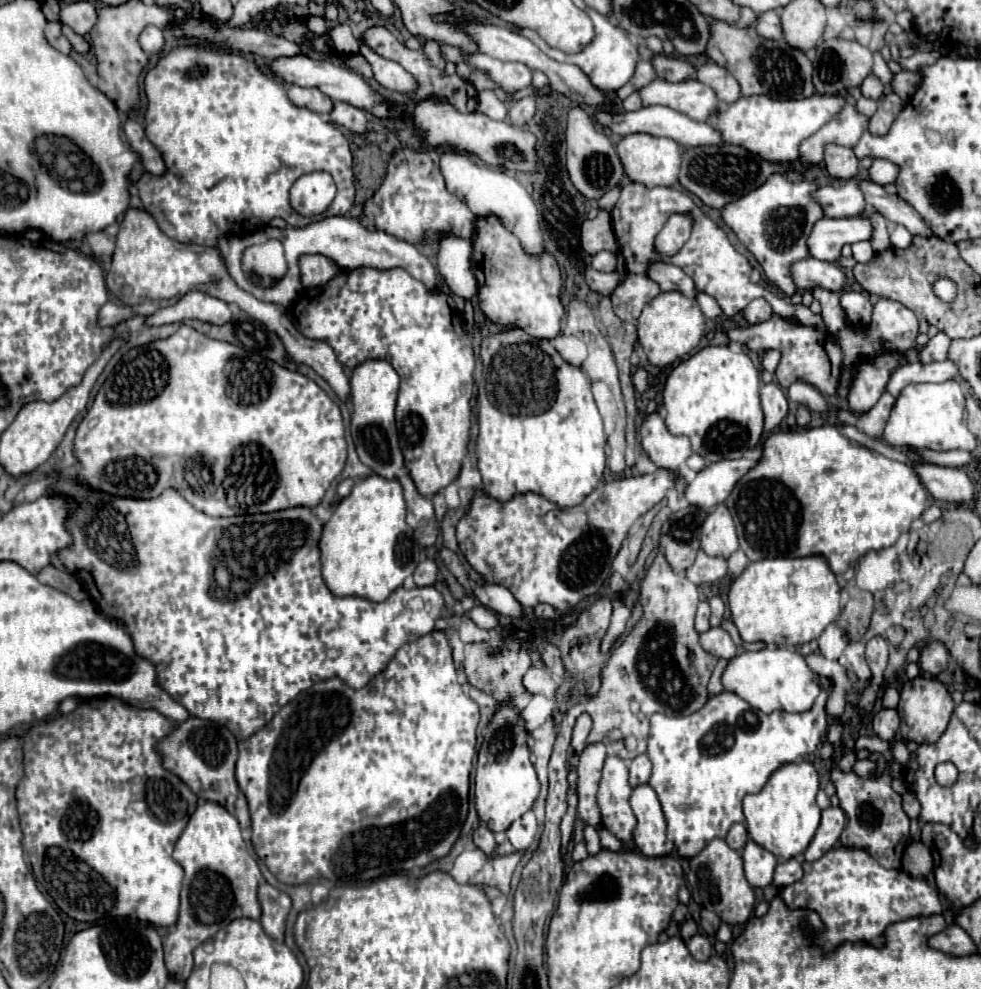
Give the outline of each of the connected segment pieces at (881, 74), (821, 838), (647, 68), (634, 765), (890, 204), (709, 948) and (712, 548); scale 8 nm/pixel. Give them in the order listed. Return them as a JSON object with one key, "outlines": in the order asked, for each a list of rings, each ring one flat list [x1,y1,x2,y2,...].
{"outlines":[[[879,51,873,53,873,59,875,59,875,63,873,63,873,75,877,75,883,83,889,85,889,83,893,81,893,73,891,73,891,69,887,67,887,61,881,57]],[[827,807,821,813,821,823,819,823,819,829,817,829,813,841,809,843,809,847,803,853,805,861,815,861,821,855,825,855,829,849,833,849,833,845,839,841,839,835,841,835,845,823,847,823,847,817,841,807]],[[639,61,633,79,631,79,625,87,621,87,621,89,617,91,617,97,619,97,619,99,625,99,625,97,631,95,633,91,639,91,639,89,643,89,645,85,649,85,653,79,657,79,657,73,655,73,653,63,651,63,651,61]],[[639,755,629,763,629,783,631,787,645,785,651,777,651,761,647,755]],[[861,181,861,187,865,187,865,199,869,207,889,219,893,225,903,225,911,235,933,237,933,231,927,227,923,217,899,195,885,193,883,187,873,181]],[[697,933,695,937,691,937,687,941,687,947,691,951,691,955,697,959,697,961,707,961,711,955,713,955,713,943,709,937]],[[725,505,713,509,707,521,703,523,701,549,711,557,723,557,723,559,727,559,731,553,739,549,735,523]]]}

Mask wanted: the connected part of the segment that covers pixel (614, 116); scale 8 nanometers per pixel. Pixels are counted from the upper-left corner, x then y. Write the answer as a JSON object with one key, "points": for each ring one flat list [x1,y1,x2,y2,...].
{"points":[[655,105,655,107,643,107,639,111,633,111,633,113,609,113,609,111,597,111,595,119,609,127,613,133,617,135,631,135,631,133,649,133,649,135,655,135,655,137,667,137,667,139,673,139,675,143,679,143,681,147,709,147,709,145,723,145,723,137,719,133,719,129,715,129,711,123,699,123,699,121,693,121,689,119,687,115,683,113,677,113,669,107,661,107,661,105]]}

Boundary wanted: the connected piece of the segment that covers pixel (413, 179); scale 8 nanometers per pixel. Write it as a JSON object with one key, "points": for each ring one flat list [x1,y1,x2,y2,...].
{"points":[[399,147,387,163,387,175,377,193,363,205,363,215,371,231,385,231,407,243,417,243,415,237,437,237,443,233,473,241,477,217,469,207,445,189,439,167,427,153]]}

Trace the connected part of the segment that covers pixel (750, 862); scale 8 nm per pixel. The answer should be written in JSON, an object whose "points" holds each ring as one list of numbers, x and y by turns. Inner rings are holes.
{"points":[[749,839,743,849,743,865,745,877,753,887,767,887,773,881,777,857]]}

